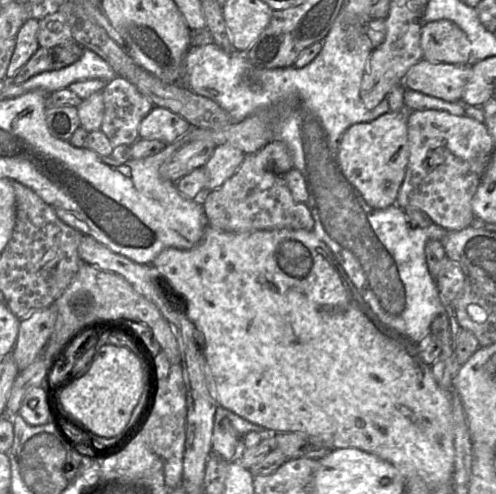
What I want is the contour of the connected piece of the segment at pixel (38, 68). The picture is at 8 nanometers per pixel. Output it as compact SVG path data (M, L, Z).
M74 40L55 47L40 47L16 75L9 80L14 84L21 84L37 74L63 69L76 62L83 51L84 48Z

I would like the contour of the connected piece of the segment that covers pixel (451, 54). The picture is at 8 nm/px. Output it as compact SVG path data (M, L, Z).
M450 20L424 23L421 49L423 58L432 63L472 64L469 40L464 31Z

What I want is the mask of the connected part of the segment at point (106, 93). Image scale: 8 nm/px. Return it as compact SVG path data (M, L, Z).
M115 77L102 90L104 116L101 131L113 148L133 145L139 139L139 126L154 104L127 79Z

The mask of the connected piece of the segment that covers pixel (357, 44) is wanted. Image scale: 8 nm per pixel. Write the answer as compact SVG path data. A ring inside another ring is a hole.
M360 23L349 26L347 43L336 42L329 45L323 41L320 53L303 68L258 68L250 63L246 52L234 49L231 53L226 53L212 41L189 48L185 58L184 87L216 102L230 114L234 122L241 122L255 111L274 104L292 105L293 111L279 122L273 140L283 141L287 145L293 157L294 168L302 173L306 181L308 200L305 204L314 219L313 232L332 250L377 318L419 343L430 332L433 320L444 306L428 268L425 245L429 240L441 241L448 231L435 224L427 228L413 226L397 204L385 209L370 207L347 179L339 161L340 140L350 126L373 121L390 111L388 98L372 110L368 110L360 98L360 86L372 50L364 25Z

